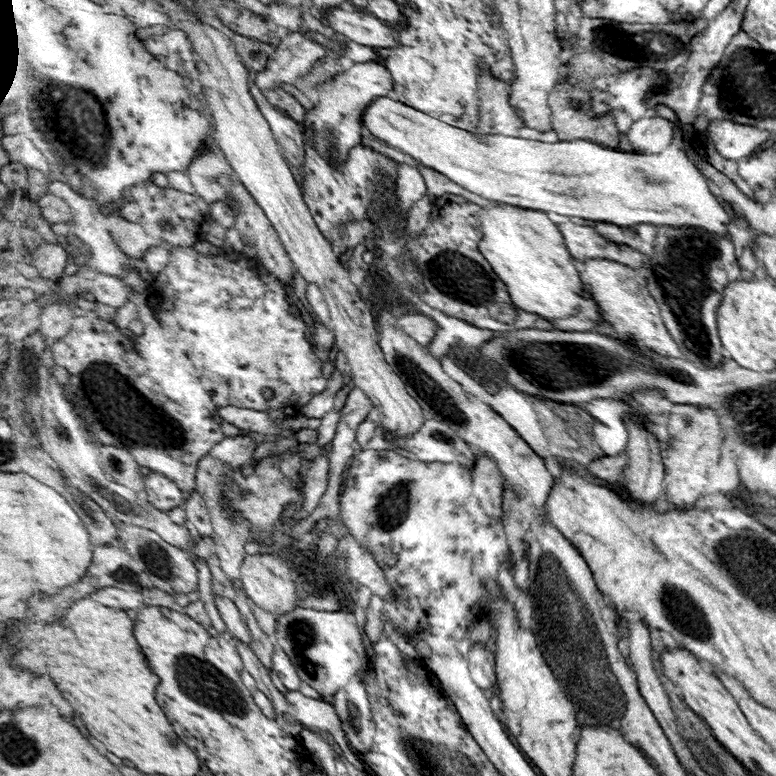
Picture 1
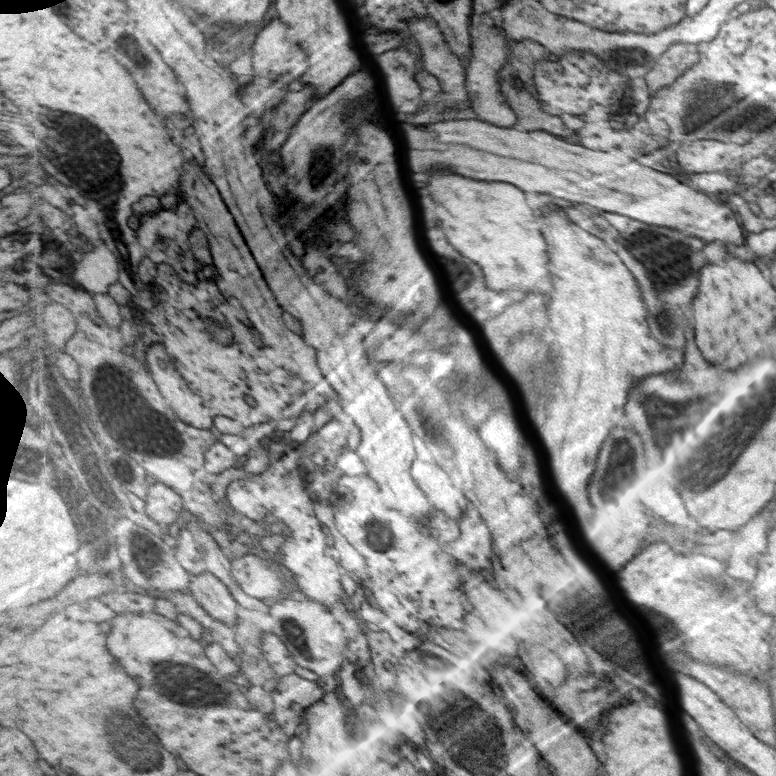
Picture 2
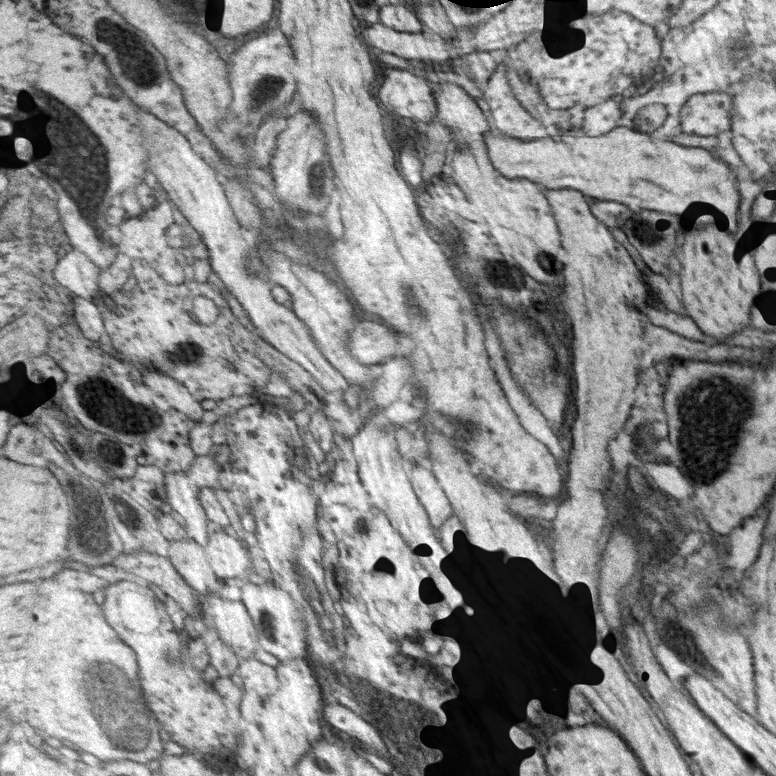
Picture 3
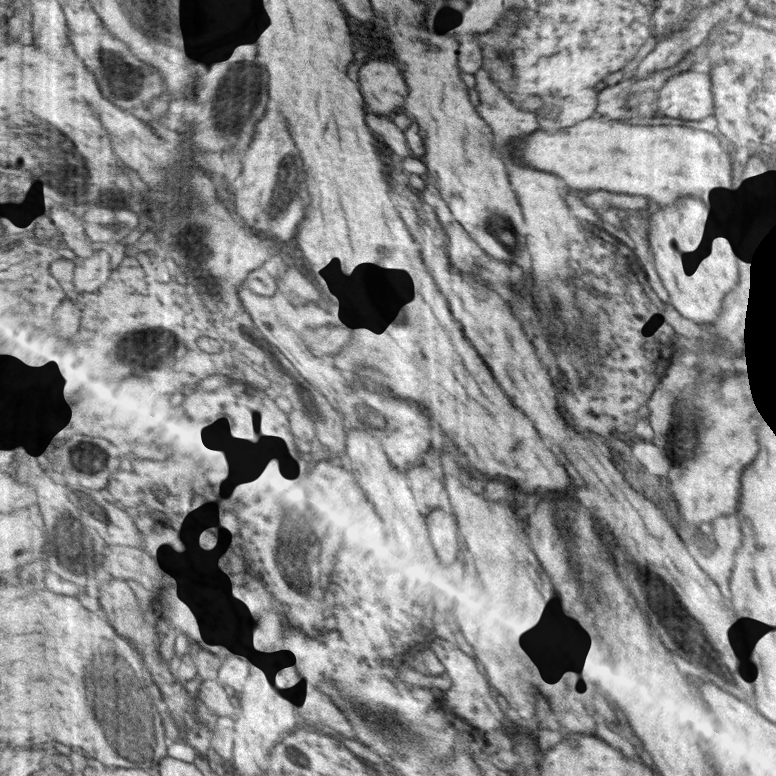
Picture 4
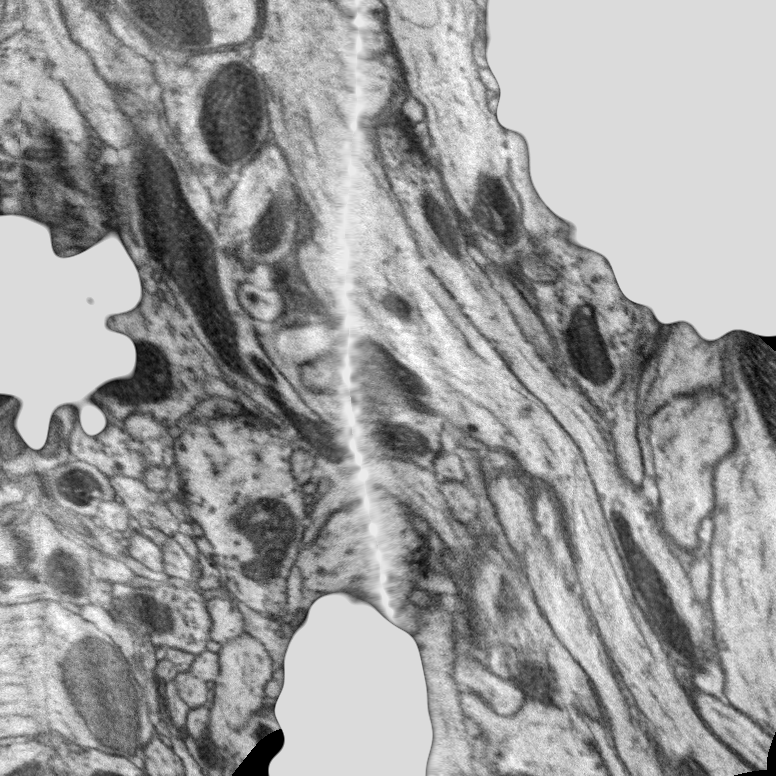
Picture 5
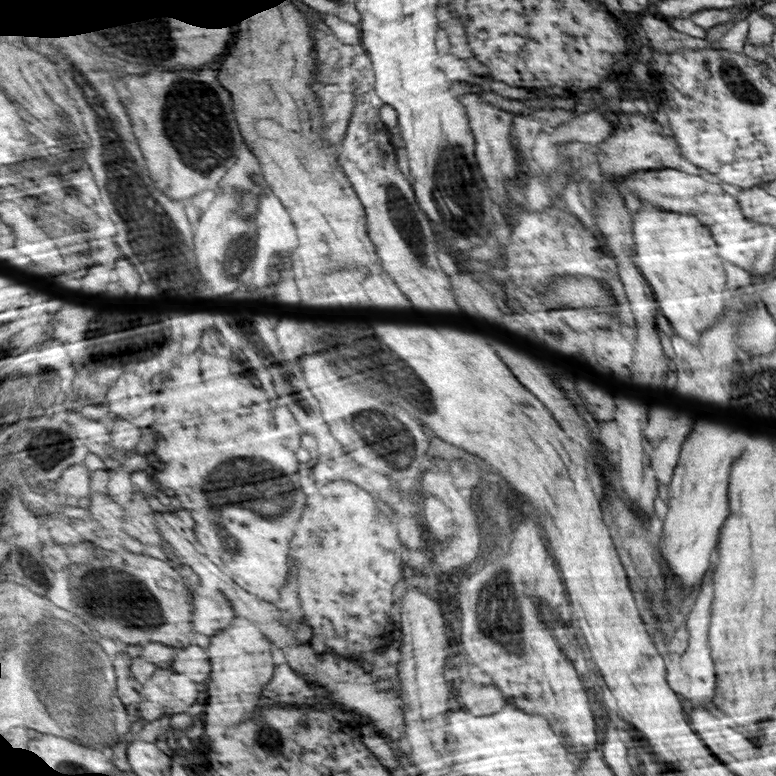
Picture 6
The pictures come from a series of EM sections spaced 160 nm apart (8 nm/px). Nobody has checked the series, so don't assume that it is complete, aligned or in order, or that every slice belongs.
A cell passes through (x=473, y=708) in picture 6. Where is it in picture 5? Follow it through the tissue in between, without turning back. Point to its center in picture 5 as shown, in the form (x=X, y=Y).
(x=506, y=700)

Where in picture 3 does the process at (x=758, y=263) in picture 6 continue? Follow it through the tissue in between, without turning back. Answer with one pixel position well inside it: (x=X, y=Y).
(x=617, y=165)

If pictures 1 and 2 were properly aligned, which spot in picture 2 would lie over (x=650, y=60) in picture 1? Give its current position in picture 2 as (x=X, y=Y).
(x=616, y=76)

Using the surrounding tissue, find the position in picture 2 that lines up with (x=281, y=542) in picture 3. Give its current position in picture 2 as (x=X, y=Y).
(x=286, y=556)

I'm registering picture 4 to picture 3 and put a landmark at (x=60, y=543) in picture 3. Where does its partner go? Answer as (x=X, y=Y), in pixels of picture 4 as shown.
(x=53, y=552)

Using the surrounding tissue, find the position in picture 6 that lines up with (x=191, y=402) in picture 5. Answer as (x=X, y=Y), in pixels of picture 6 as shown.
(x=193, y=352)

